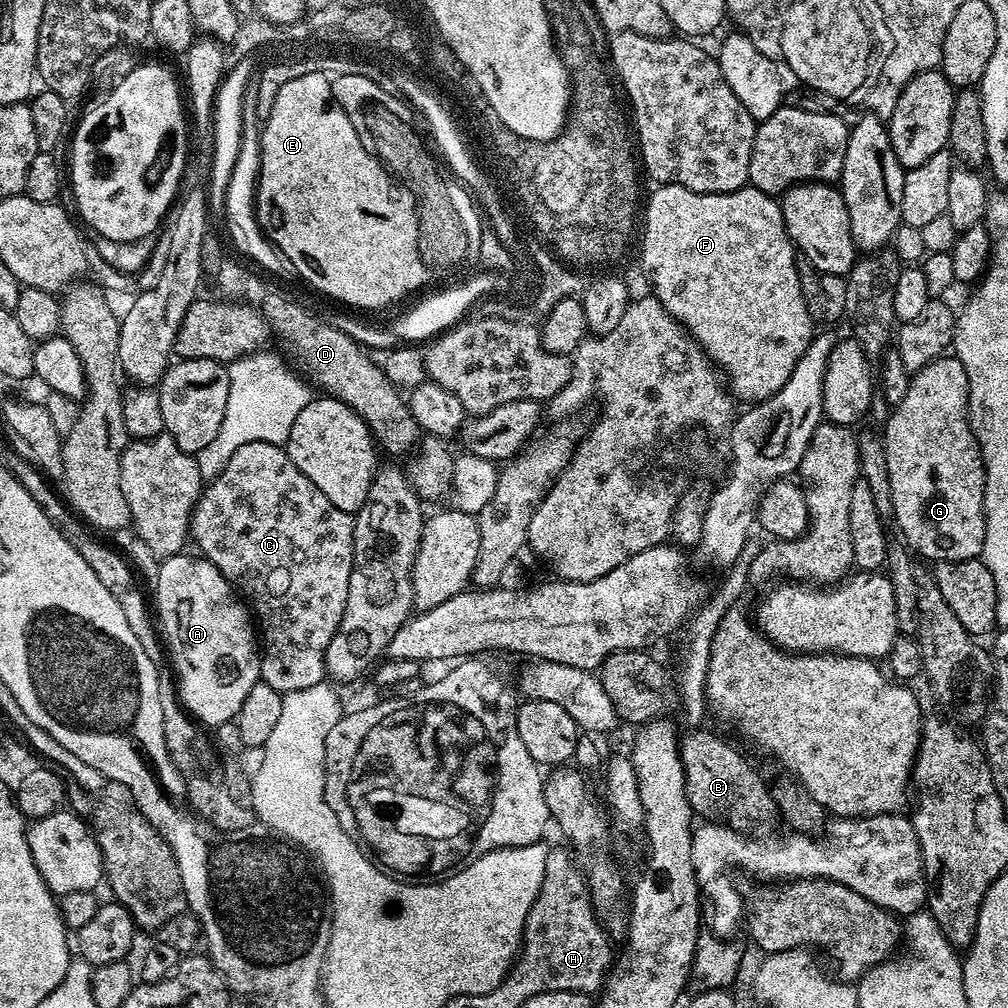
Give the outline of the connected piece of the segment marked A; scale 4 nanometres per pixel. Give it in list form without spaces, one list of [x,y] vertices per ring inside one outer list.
[[[196,554],[188,555],[169,556],[161,563],[164,565],[156,576],[154,612],[158,617],[159,631],[167,647],[168,644],[170,646],[172,654],[170,664],[178,677],[178,693],[183,707],[201,725],[204,723],[217,726],[235,721],[237,714],[240,713],[242,702],[246,702],[246,694],[250,694],[250,686],[254,686],[260,680],[261,653],[258,651],[258,636],[254,631],[254,620],[245,601],[209,560]]]

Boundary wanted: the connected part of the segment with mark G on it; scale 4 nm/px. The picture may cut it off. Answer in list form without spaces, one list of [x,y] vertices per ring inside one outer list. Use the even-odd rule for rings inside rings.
[[[945,354],[939,360],[930,362],[920,372],[915,373],[908,381],[906,396],[902,402],[891,409],[890,415],[883,425],[884,453],[886,454],[886,466],[890,474],[890,494],[894,498],[894,524],[900,527],[904,535],[903,543],[917,557],[925,556],[931,562],[942,560],[975,560],[984,550],[984,459],[980,457],[980,447],[972,433],[972,427],[968,421],[968,379],[962,362],[955,355]]]

